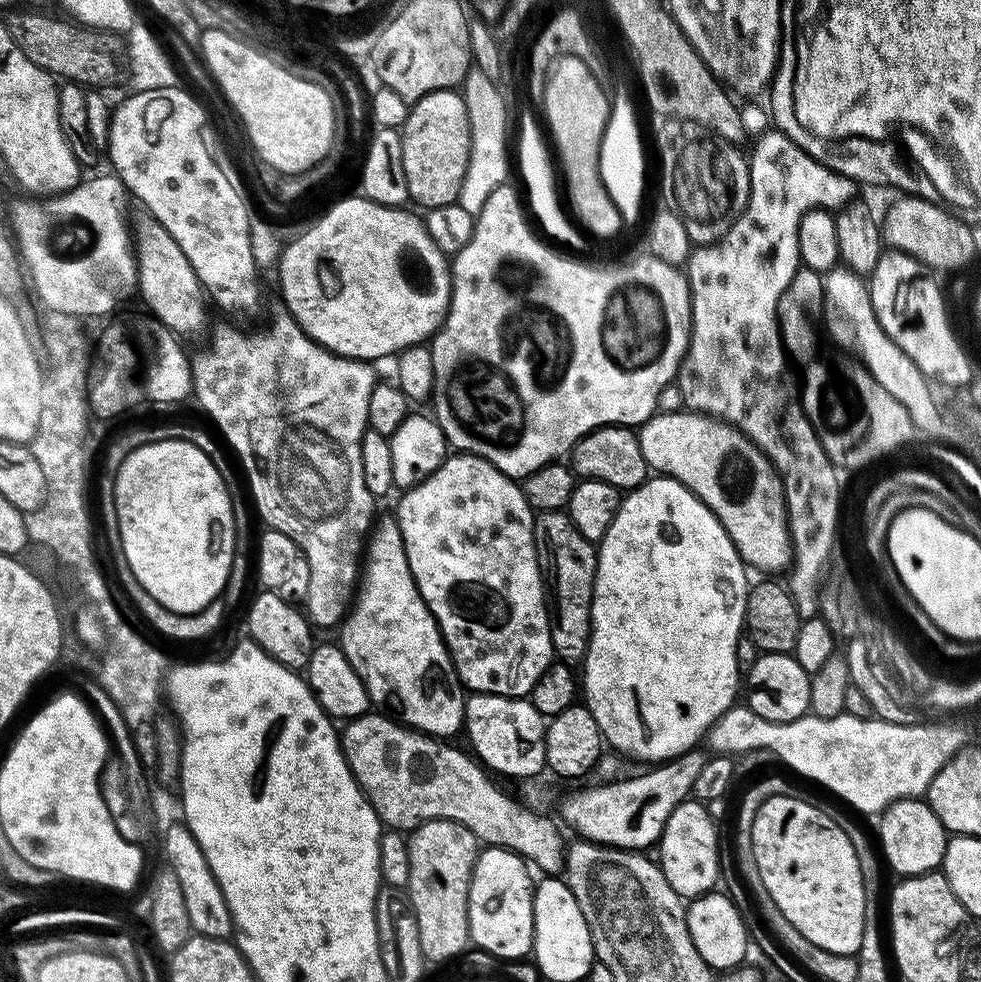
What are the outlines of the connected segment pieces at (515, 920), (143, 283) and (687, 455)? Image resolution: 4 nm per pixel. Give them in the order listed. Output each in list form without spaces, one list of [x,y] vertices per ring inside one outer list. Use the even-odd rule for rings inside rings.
[[[485,847],[473,866],[468,890],[468,912],[472,915],[472,933],[484,947],[517,957],[527,957],[534,938],[532,893],[534,880],[528,877],[529,865],[510,848]]]
[[[140,214],[136,220],[136,228],[134,224],[134,251],[138,296],[144,299],[145,306],[152,311],[149,313],[175,332],[177,337],[203,337],[210,328],[210,304],[198,274],[194,274],[194,266],[190,266],[190,258],[182,254],[182,246],[178,246],[178,242],[170,238],[168,231],[153,216]]]
[[[681,410],[679,412],[662,412],[657,411],[649,420],[645,420],[639,425],[638,435],[640,445],[642,446],[642,458],[648,463],[649,469],[653,473],[662,476],[671,476],[673,480],[682,482],[682,486],[686,486],[696,497],[707,506],[718,518],[718,522],[722,522],[722,526],[730,534],[730,538],[734,542],[734,546],[738,550],[738,554],[744,559],[745,565],[749,569],[757,568],[760,574],[776,574],[772,572],[780,572],[789,567],[792,563],[792,531],[788,529],[788,504],[784,500],[784,481],[780,478],[780,473],[770,461],[768,455],[765,454],[759,446],[752,441],[745,432],[739,432],[735,426],[728,424],[725,420],[715,420],[712,416],[703,416],[701,412],[691,410]]]

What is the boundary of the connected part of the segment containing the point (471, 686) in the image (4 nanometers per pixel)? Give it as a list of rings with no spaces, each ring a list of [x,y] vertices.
[[[456,452],[445,455],[434,474],[401,496],[394,515],[406,546],[410,574],[414,574],[414,582],[440,627],[460,683],[473,693],[527,697],[554,657],[546,589],[534,546],[534,509],[524,497],[523,487],[483,456]]]

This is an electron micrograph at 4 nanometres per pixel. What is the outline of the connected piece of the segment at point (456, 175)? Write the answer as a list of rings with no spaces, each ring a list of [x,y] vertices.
[[[447,88],[434,90],[409,107],[403,128],[399,129],[402,142],[402,170],[406,170],[406,190],[409,201],[421,204],[424,210],[445,208],[459,201],[462,182],[470,162],[470,122],[463,95]]]

